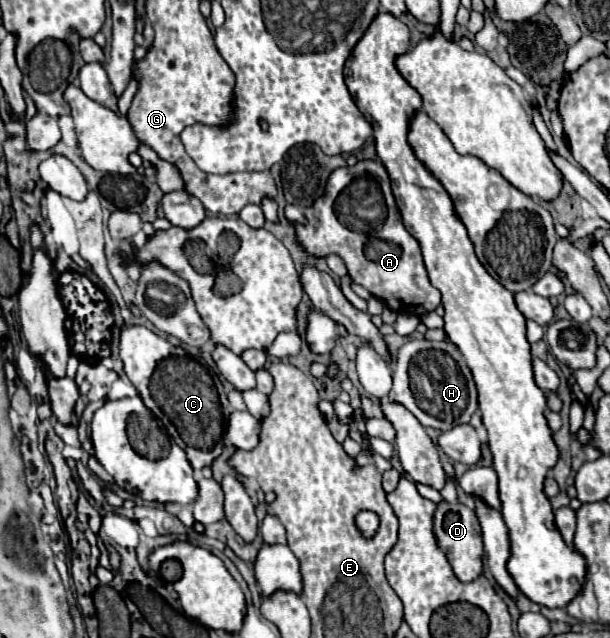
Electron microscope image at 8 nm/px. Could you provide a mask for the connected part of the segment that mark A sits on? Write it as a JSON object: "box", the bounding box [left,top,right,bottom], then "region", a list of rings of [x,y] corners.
{"box":[295,161,441,315],"region":[[[359,161],[355,167],[335,169],[335,173],[331,173],[329,177],[325,195],[319,197],[319,201],[315,201],[313,207],[305,211],[305,217],[307,217],[305,227],[295,223],[299,241],[305,245],[305,249],[321,257],[329,253],[337,253],[345,261],[353,281],[363,285],[373,297],[381,299],[393,311],[425,315],[441,305],[441,293],[429,283],[419,243],[413,235],[409,235],[409,231],[401,223],[401,215],[397,211],[391,193],[389,175],[379,161]]]}

